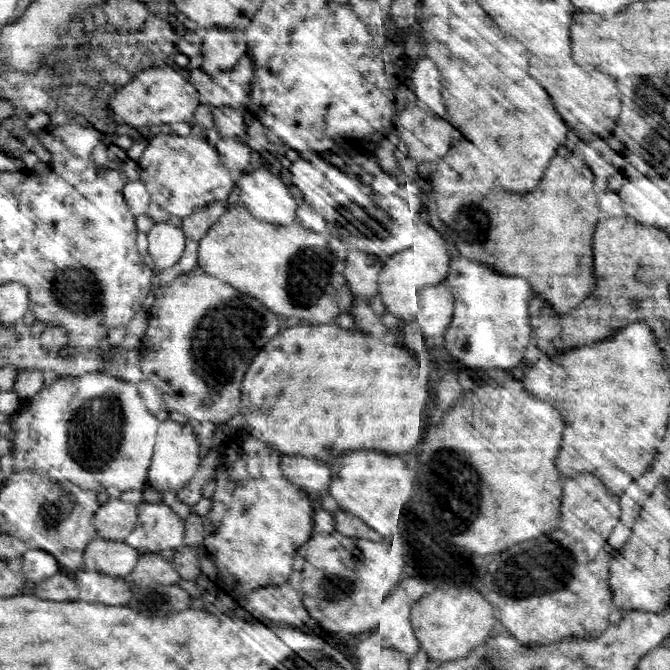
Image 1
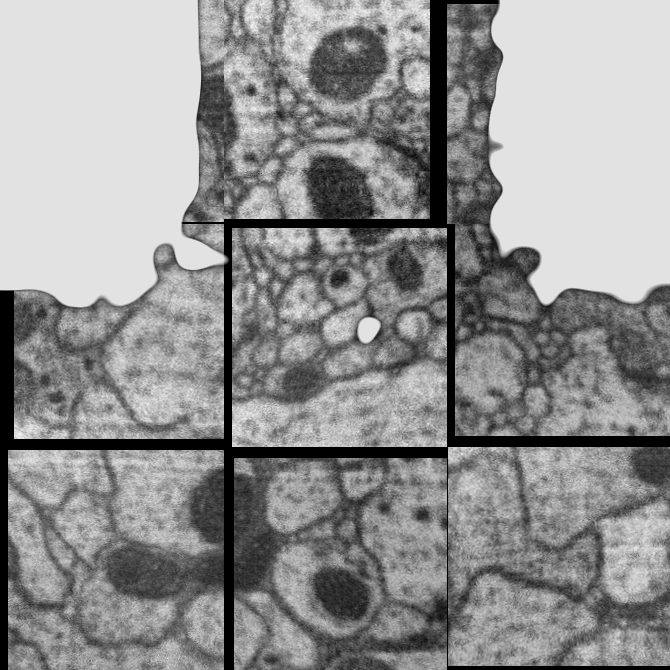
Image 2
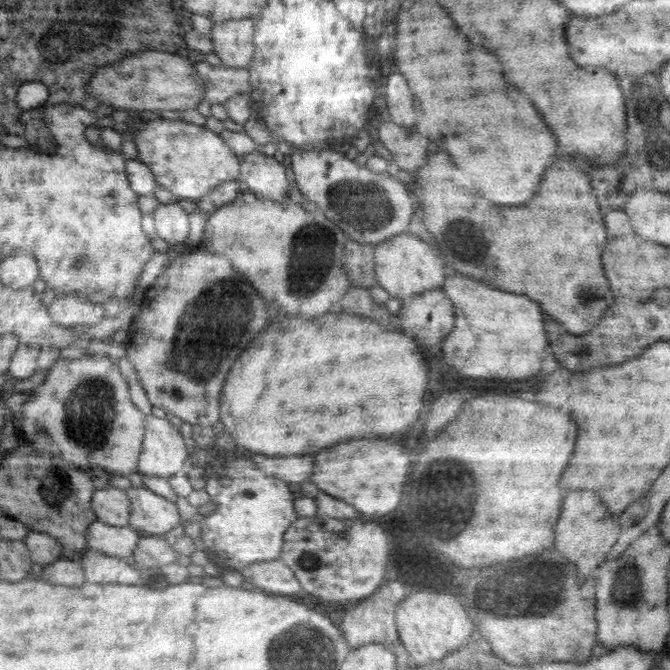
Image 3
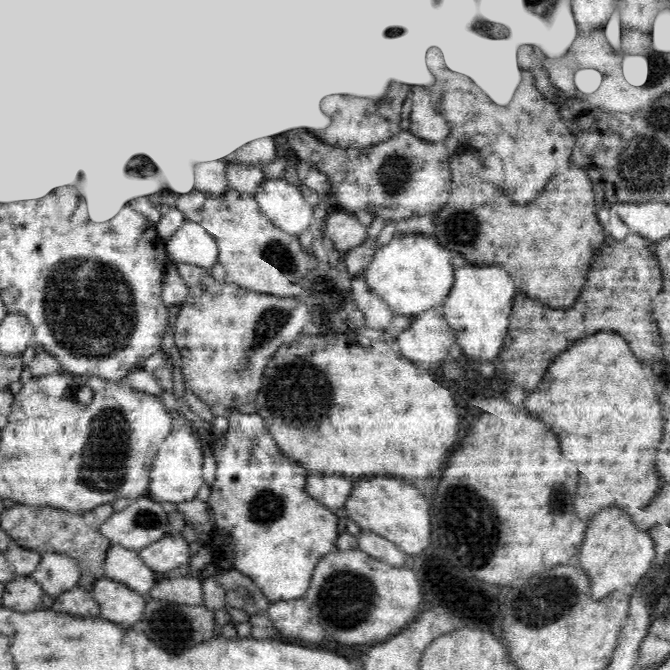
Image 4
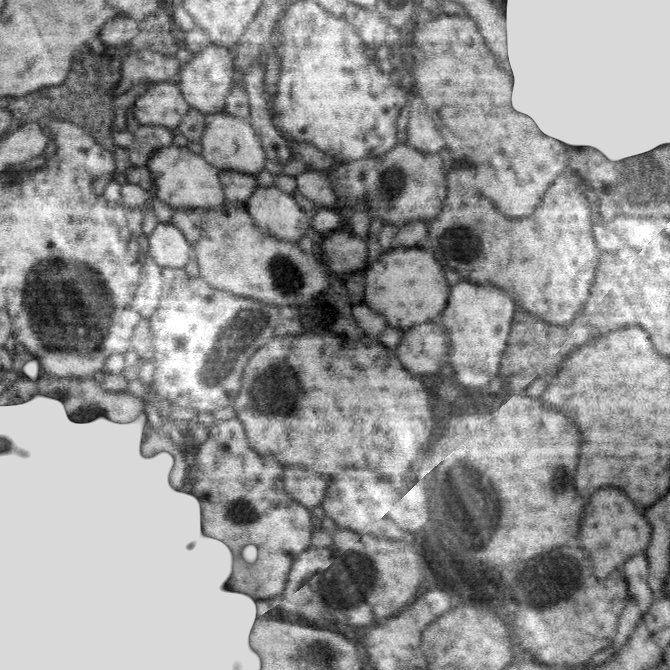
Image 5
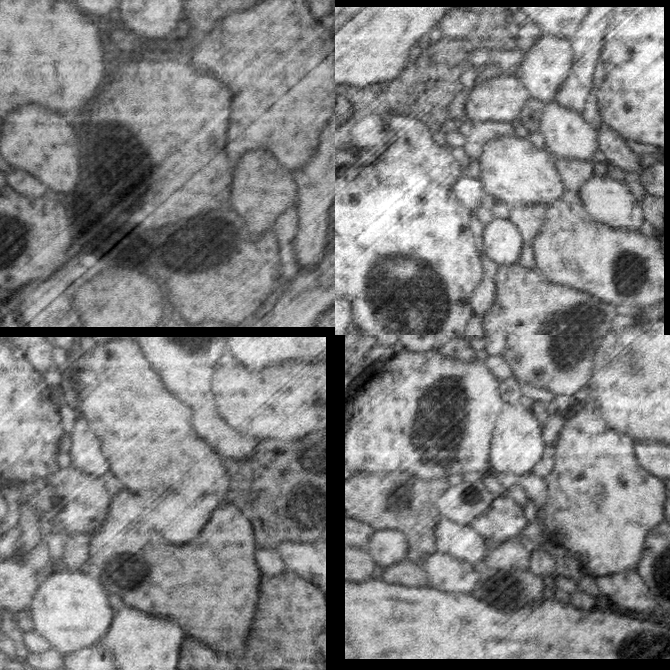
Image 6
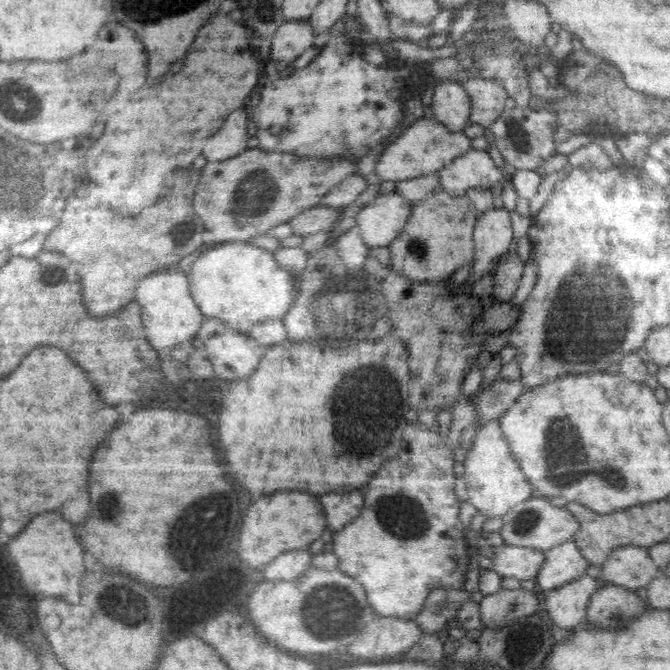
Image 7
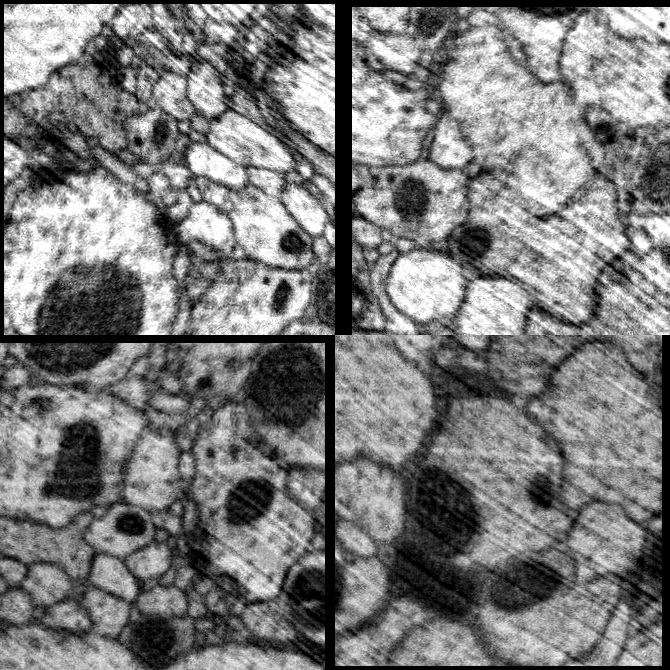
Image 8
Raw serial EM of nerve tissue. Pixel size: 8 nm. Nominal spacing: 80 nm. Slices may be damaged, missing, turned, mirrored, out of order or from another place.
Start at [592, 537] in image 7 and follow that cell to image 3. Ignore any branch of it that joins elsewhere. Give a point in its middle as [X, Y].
[44, 493]

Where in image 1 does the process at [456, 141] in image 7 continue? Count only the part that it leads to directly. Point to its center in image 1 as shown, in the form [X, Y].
[230, 121]

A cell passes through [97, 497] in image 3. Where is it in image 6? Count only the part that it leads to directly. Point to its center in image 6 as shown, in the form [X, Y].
[462, 504]

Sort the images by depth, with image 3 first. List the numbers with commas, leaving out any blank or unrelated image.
3, 1, 2, 6, 5, 4, 8, 7

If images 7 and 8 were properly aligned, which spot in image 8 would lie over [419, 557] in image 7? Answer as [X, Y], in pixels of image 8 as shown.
[239, 547]

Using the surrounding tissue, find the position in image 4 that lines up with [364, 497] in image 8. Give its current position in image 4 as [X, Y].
[390, 518]

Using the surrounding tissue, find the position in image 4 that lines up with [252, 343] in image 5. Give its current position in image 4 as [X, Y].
[274, 339]

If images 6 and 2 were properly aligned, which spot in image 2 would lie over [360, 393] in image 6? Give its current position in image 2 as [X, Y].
[418, 173]

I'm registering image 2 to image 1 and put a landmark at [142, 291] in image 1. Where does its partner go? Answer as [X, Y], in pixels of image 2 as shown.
[285, 58]

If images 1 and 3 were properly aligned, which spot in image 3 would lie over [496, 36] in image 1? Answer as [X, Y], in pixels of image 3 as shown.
[466, 47]

